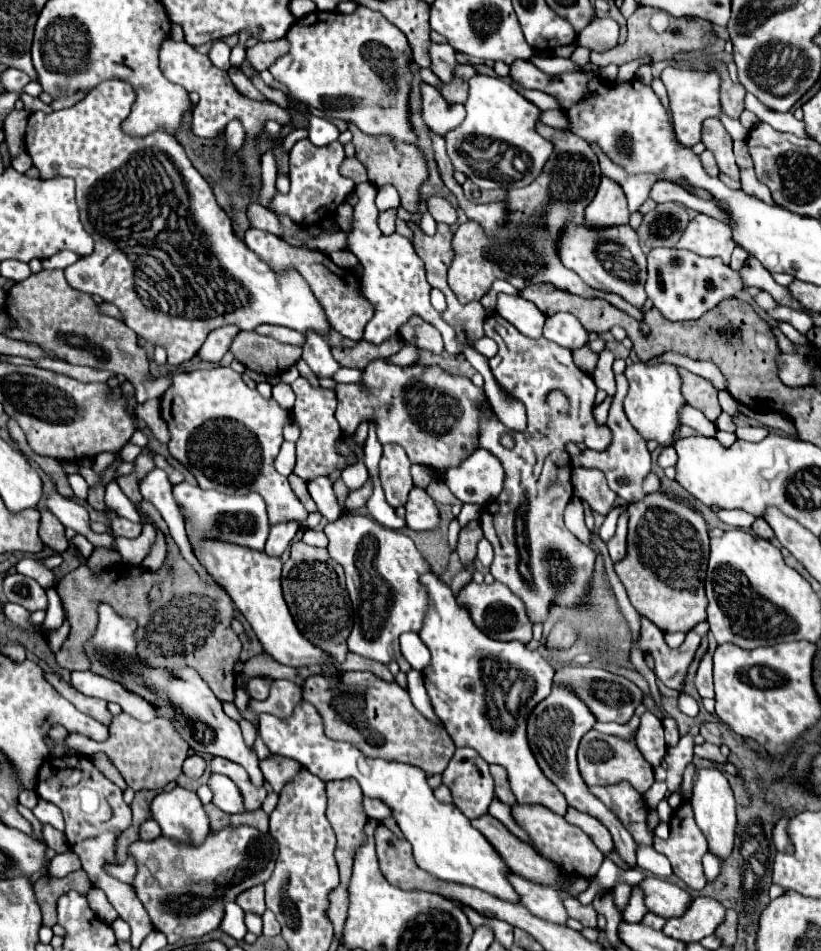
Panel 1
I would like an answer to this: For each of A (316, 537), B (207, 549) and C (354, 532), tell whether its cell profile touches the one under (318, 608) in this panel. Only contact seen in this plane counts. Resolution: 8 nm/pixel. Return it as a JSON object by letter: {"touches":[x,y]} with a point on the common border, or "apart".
{"A":{"touches":[313,545]},"B":{"touches":[294,621]},"C":{"touches":[347,591]}}

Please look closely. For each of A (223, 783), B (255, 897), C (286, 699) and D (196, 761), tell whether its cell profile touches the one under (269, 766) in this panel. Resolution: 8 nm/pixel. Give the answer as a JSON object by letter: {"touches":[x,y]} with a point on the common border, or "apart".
{"A":"apart","B":"apart","C":"apart","D":"apart"}

